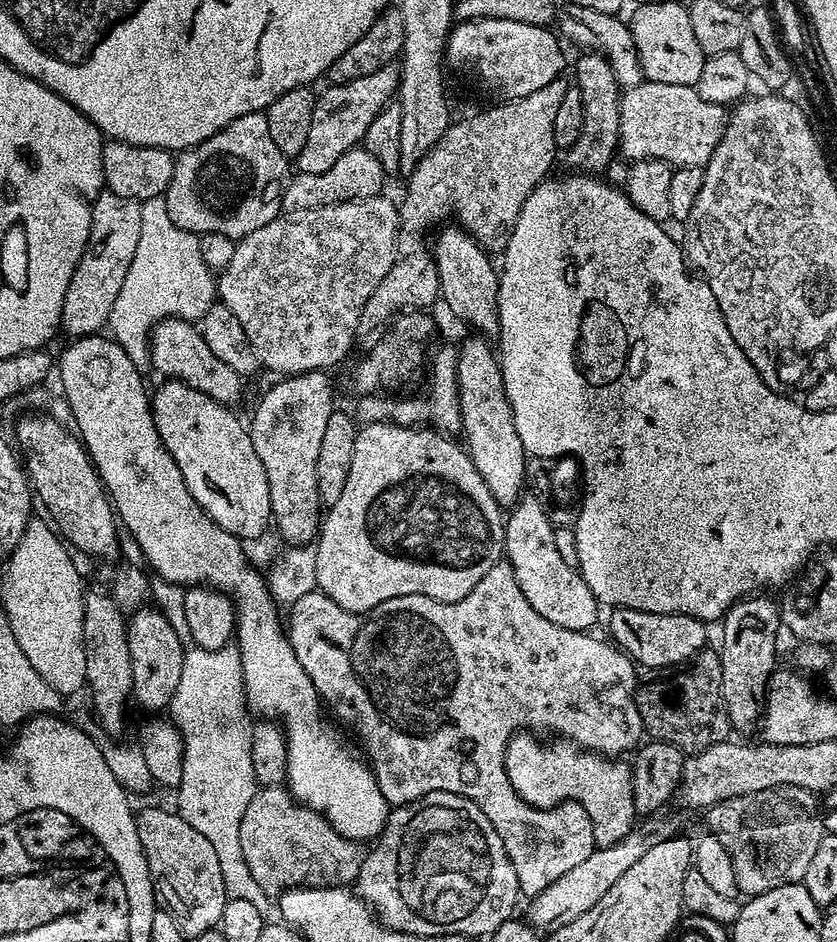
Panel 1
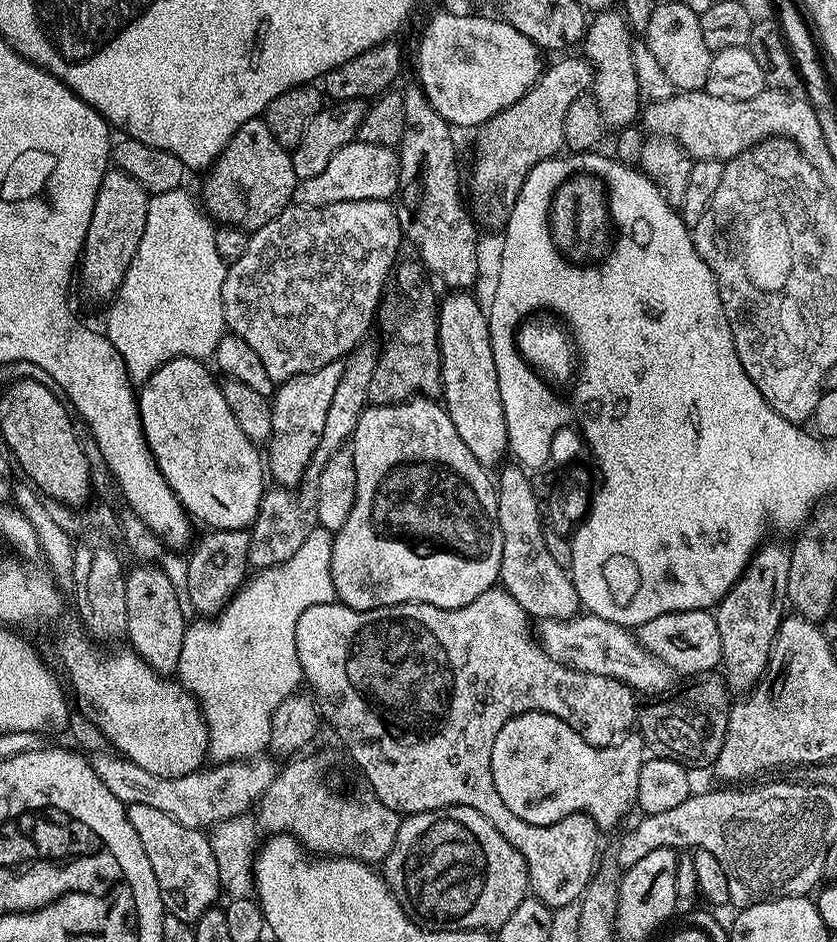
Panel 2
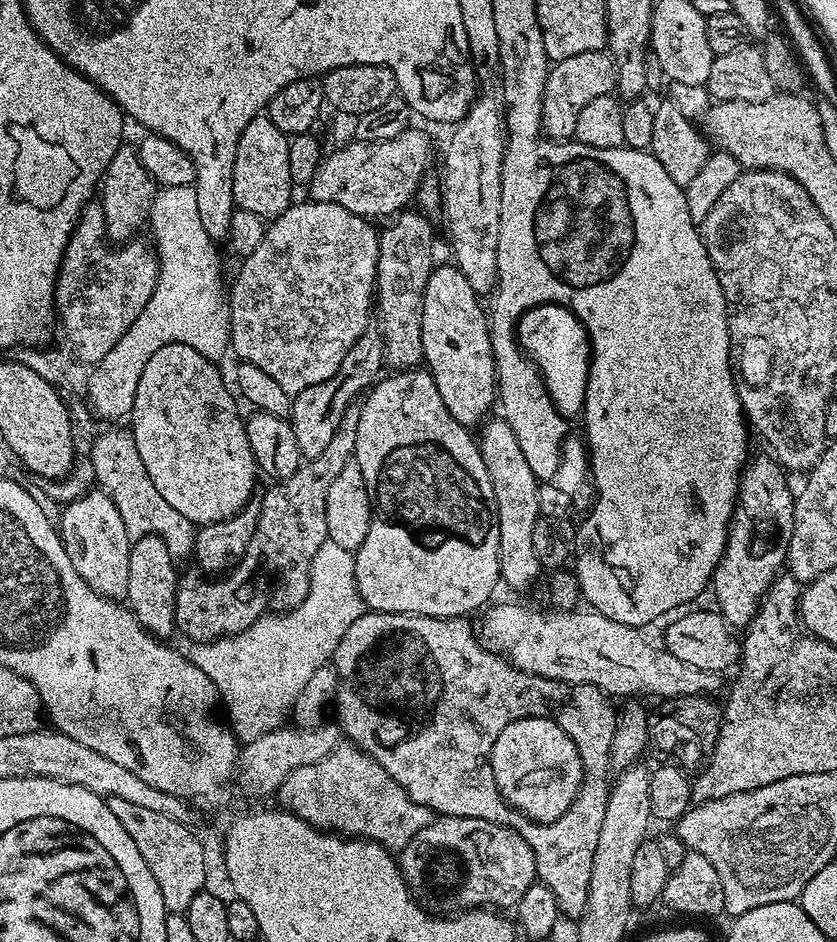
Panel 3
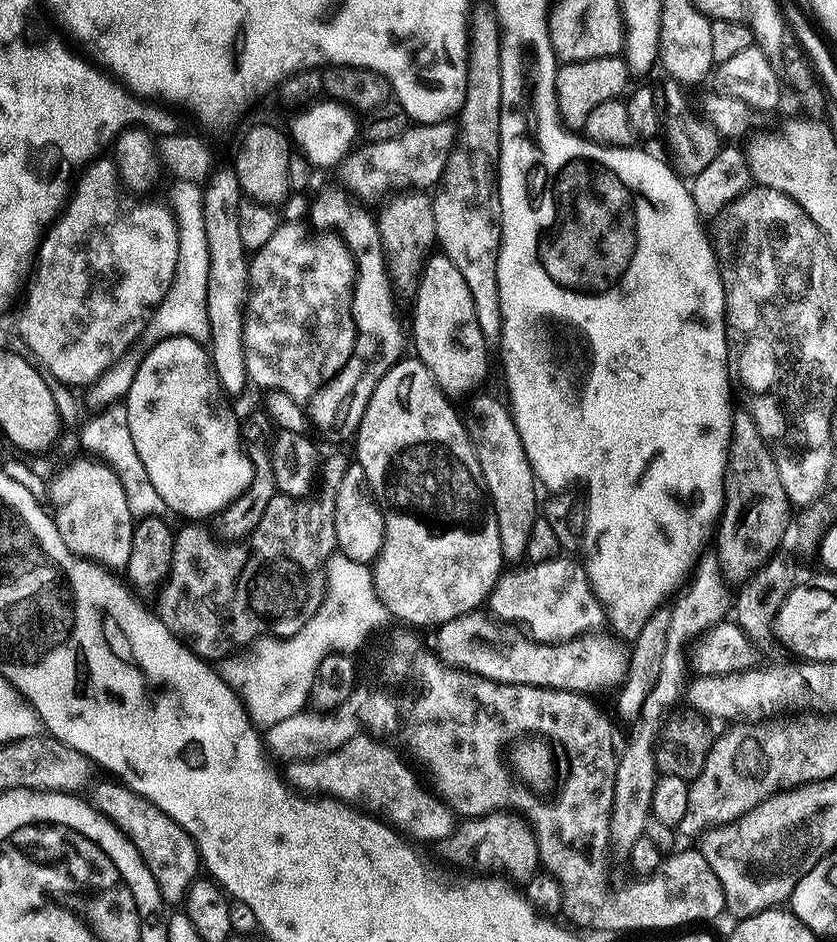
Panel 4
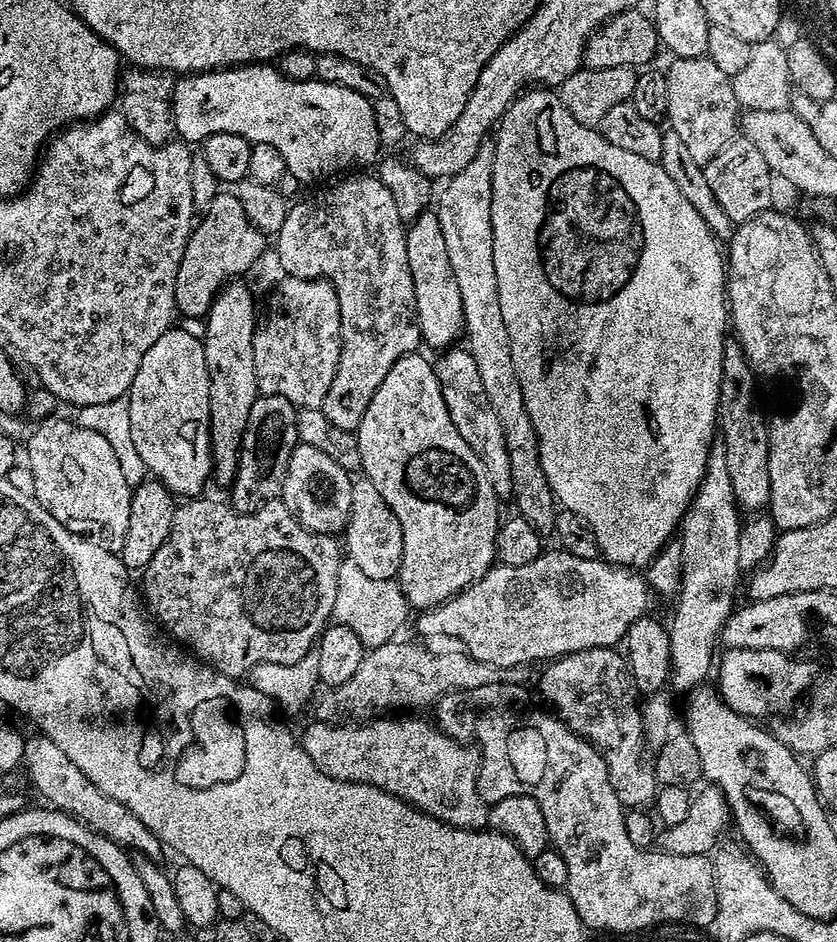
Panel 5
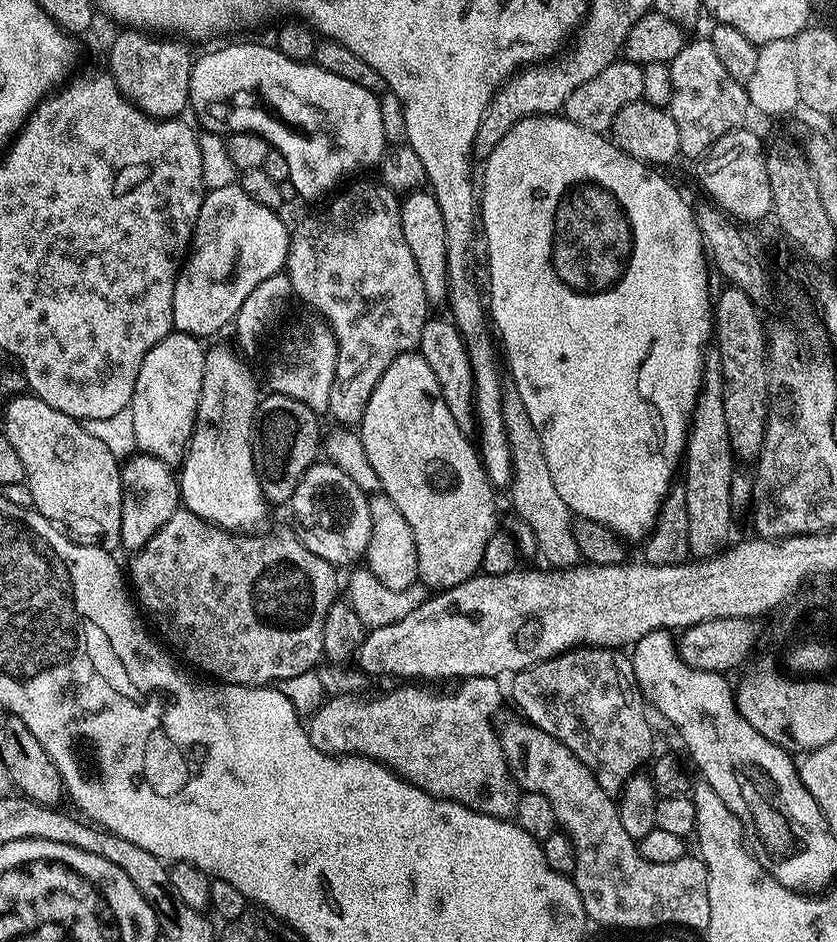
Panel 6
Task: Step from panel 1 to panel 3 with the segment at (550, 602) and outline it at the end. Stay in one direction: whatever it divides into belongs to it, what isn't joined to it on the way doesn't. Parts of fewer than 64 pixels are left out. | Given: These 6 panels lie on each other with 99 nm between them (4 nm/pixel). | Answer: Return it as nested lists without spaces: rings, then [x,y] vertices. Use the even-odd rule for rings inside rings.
[[[503,418],[485,419],[478,432],[478,443],[482,462],[486,462],[486,470],[490,474],[490,482],[494,486],[494,502],[496,503],[496,521],[498,522],[498,558],[500,559],[500,578],[512,588],[528,588],[542,574],[542,567],[534,550],[535,522],[542,516],[540,510],[541,481],[536,479],[534,470],[522,455],[522,446],[518,446],[518,438],[514,430],[510,430],[507,420]]]

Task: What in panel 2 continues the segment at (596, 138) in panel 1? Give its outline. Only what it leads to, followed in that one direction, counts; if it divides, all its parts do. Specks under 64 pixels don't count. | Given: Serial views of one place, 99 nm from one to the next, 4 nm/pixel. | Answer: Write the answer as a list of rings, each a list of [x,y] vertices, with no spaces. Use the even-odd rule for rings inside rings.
[[[600,10],[593,16],[596,17],[587,21],[582,41],[582,55],[592,65],[593,71],[590,95],[598,110],[602,110],[605,129],[631,128],[642,112],[642,93],[638,86],[638,74],[634,74],[634,36],[623,11]]]

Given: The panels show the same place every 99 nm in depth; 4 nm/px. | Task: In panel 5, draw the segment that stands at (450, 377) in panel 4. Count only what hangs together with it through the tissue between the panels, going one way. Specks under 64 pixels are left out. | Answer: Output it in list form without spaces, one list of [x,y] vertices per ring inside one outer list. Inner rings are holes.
[[[429,210],[418,214],[416,220],[411,221],[406,228],[406,258],[410,262],[410,274],[414,278],[414,298],[416,299],[416,313],[418,314],[418,326],[420,327],[420,339],[425,345],[436,348],[435,350],[447,350],[457,343],[456,339],[464,336],[464,311],[462,310],[462,293],[458,290],[458,281],[454,278],[454,270],[450,268],[450,254],[446,254],[446,238],[442,238],[442,226],[438,222],[435,211]]]

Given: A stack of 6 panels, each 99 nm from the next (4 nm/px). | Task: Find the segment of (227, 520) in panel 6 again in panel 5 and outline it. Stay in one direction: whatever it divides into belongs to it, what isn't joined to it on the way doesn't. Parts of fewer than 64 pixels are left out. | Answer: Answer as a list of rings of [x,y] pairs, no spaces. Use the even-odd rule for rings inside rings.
[[[229,282],[216,293],[208,315],[204,320],[204,353],[206,366],[210,370],[210,430],[212,436],[212,466],[215,479],[220,479],[224,486],[231,485],[236,479],[236,458],[240,454],[240,440],[246,430],[246,418],[250,418],[250,406],[254,406],[258,395],[256,375],[254,374],[254,334],[258,323],[256,304],[252,301],[252,292],[244,282]]]

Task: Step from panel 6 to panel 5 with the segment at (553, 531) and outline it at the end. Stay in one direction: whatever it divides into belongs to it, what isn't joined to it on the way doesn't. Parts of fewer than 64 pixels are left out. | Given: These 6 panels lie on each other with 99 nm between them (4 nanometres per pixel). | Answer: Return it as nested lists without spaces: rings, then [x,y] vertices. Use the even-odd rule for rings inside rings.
[[[486,142],[478,150],[478,154],[474,154],[474,162],[469,162],[467,166],[458,170],[458,174],[454,174],[445,184],[444,193],[439,193],[438,203],[435,205],[434,211],[438,222],[442,226],[442,238],[446,238],[446,254],[450,254],[450,268],[454,270],[454,278],[458,281],[458,290],[462,293],[462,310],[464,311],[464,336],[466,337],[466,347],[468,352],[474,358],[474,362],[478,365],[478,375],[482,377],[482,386],[486,389],[486,396],[490,398],[490,404],[494,406],[494,412],[498,414],[498,420],[502,422],[502,430],[506,434],[506,450],[510,454],[510,474],[512,475],[512,491],[514,501],[516,500],[515,511],[519,515],[532,524],[537,530],[551,529],[556,523],[556,513],[558,511],[558,501],[552,495],[552,487],[548,485],[546,474],[542,470],[542,462],[540,461],[540,439],[534,430],[534,422],[530,422],[530,414],[526,410],[526,402],[522,394],[522,386],[518,382],[518,374],[514,370],[514,358],[510,354],[510,334],[506,330],[506,322],[502,318],[502,302],[498,302],[498,274],[494,266],[494,226],[492,225],[492,183],[494,182],[494,158],[496,157],[495,143]]]

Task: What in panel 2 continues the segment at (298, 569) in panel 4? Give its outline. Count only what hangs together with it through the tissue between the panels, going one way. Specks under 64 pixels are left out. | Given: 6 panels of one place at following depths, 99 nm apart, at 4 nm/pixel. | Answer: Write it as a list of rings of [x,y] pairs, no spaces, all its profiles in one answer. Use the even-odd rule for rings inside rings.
[[[361,342],[348,353],[343,361],[342,378],[338,378],[338,387],[334,389],[334,399],[330,402],[330,410],[326,410],[326,426],[322,426],[322,438],[318,438],[318,446],[310,458],[304,471],[304,479],[297,488],[272,486],[265,491],[260,509],[250,529],[250,550],[248,562],[253,569],[269,568],[275,564],[286,562],[306,542],[306,534],[317,527],[316,523],[316,483],[318,474],[322,474],[322,466],[330,462],[330,458],[339,448],[351,441],[352,431],[370,401],[370,378],[374,374],[374,366],[378,366],[380,348],[377,345]]]

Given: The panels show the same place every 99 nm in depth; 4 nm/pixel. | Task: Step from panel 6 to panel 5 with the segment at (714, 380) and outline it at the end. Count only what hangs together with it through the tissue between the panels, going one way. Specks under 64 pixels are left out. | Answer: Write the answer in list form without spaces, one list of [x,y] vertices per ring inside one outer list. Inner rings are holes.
[[[713,443],[708,450],[708,461],[704,467],[704,477],[698,490],[692,496],[692,504],[686,510],[683,520],[680,521],[678,539],[682,546],[682,562],[684,563],[684,577],[680,583],[680,595],[675,601],[676,613],[672,616],[672,625],[667,625],[666,631],[670,642],[670,684],[673,684],[683,694],[691,693],[701,687],[708,676],[708,671],[713,671],[714,657],[717,655],[718,637],[722,626],[728,620],[728,615],[734,610],[732,595],[736,592],[736,582],[742,575],[738,562],[738,538],[742,512],[734,498],[734,486],[730,486],[730,473],[726,470],[726,454],[723,443]]]

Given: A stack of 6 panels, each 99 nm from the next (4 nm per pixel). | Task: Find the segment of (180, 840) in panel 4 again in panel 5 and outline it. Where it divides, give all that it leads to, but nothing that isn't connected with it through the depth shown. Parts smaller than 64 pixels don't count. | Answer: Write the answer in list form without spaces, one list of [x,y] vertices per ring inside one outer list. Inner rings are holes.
[[[43,734],[35,735],[29,735],[24,741],[22,768],[28,771],[28,780],[44,799],[41,801],[47,802],[55,811],[74,817],[125,850],[153,858],[159,857],[162,845],[151,828],[146,827],[130,810],[126,810],[126,806],[102,794],[102,790],[98,790],[98,786],[94,786],[94,782],[90,782],[90,778],[86,778],[86,774],[82,774],[82,770],[78,770],[78,766],[74,766],[74,762],[70,762],[70,758],[66,758],[66,754],[62,754],[62,750],[58,750],[58,746],[50,742],[50,738]]]

